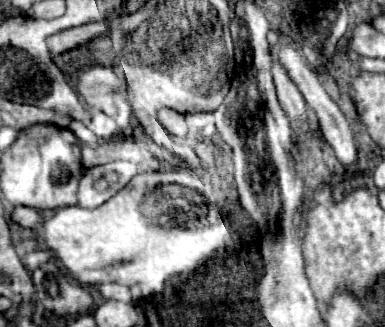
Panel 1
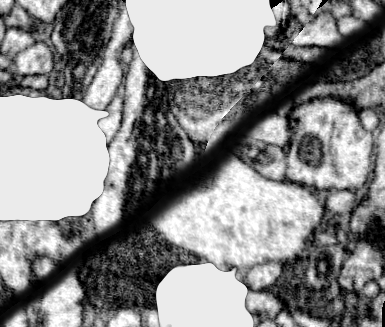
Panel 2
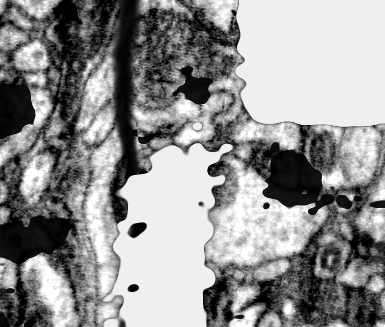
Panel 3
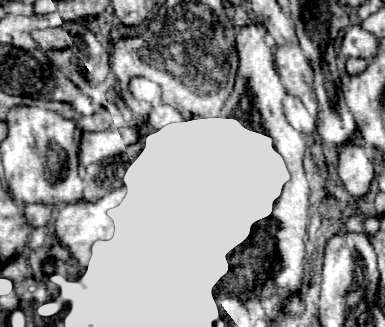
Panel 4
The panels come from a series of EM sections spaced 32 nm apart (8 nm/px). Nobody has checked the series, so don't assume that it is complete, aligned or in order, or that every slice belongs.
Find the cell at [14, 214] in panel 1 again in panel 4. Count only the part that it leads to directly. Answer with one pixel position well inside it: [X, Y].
[40, 216]

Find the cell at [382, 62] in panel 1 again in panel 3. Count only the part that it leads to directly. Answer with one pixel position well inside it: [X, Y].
[38, 79]

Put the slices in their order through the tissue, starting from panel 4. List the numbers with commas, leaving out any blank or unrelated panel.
4, 3, 2, 1

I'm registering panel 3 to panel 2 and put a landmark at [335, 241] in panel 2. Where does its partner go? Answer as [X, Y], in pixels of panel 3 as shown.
[342, 239]

